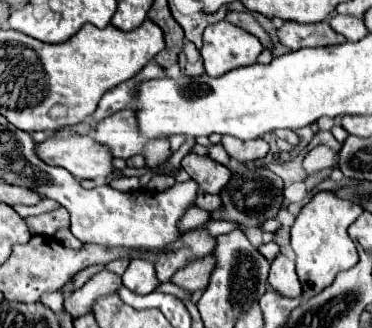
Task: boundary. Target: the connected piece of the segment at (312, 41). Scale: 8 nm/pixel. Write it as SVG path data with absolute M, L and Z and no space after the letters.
M284 21L278 29L278 39L288 49L302 49L302 47L326 47L344 43L346 37L338 35L326 21L312 23L312 25L296 25L294 21Z

